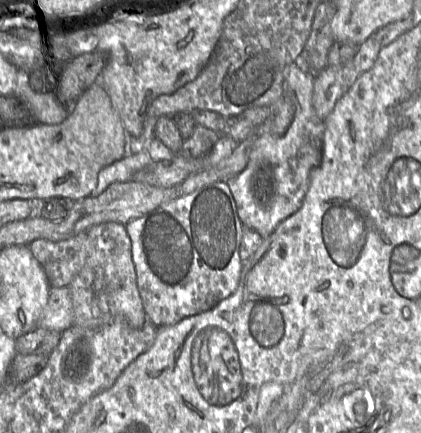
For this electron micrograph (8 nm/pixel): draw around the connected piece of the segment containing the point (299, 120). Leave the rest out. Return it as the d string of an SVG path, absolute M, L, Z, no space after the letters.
M298 61L284 70L284 76L285 93L294 105L294 116L288 130L282 136L275 136L263 129L259 131L252 144L245 169L226 181L243 225L258 232L263 239L301 207L309 188L311 172L320 164L323 152L325 120L317 116L312 104L314 75Z

